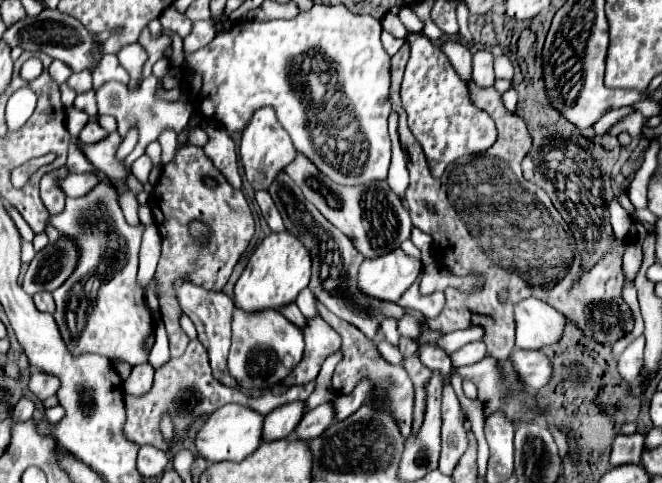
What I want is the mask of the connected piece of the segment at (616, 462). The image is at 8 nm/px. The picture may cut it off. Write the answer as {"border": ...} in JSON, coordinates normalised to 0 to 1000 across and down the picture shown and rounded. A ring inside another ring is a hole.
{"border":[[[958,899],[958,903],[934,903],[924,915],[924,936],[921,936],[921,965],[940,965],[940,961],[967,961],[967,940],[973,928],[973,903]]]}

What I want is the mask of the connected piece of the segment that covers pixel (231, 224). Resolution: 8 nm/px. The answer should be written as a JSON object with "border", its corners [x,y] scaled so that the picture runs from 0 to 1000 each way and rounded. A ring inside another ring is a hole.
{"border":[[[299,302],[272,306],[263,319],[260,335],[248,340],[245,364],[251,364],[251,377],[239,377],[227,410],[230,443],[245,489],[245,530],[242,530],[242,547],[237,551],[234,573],[243,658],[249,669],[255,700],[257,737],[266,741],[278,733],[287,708],[281,687],[272,679],[275,638],[266,615],[263,594],[266,580],[278,576],[302,596],[335,605],[356,542],[363,538],[363,530],[369,526],[369,518],[375,513],[384,489],[384,451],[381,451],[381,439],[375,431],[369,402],[341,377],[341,369],[323,348],[320,331]],[[311,364],[323,369],[329,385],[314,389],[308,381]],[[293,455],[317,472],[317,497],[311,505],[302,505],[287,489],[284,464]]]}

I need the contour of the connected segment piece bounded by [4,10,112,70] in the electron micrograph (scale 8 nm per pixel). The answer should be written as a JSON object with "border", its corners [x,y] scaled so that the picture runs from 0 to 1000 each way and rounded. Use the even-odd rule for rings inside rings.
{"border":[[[63,21],[57,33],[36,37],[36,41],[24,46],[21,54],[15,54],[6,66],[6,83],[15,91],[15,99],[33,95],[36,104],[45,104],[45,108],[69,108],[73,116],[103,133],[109,145],[142,145],[157,116],[151,91],[168,70],[169,66],[165,70],[157,70],[157,66],[139,70],[124,54],[121,41],[112,41],[112,33],[103,33],[100,25]]]}

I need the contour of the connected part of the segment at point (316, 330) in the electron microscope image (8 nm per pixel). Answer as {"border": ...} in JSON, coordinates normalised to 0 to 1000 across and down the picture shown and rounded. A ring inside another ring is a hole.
{"border":[[[486,658],[468,663],[468,679],[459,679],[459,704],[462,704],[462,725],[456,754],[450,754],[450,762],[444,762],[444,770],[426,795],[444,799],[444,795],[474,791],[492,737],[508,729],[517,712],[514,692]]]}

